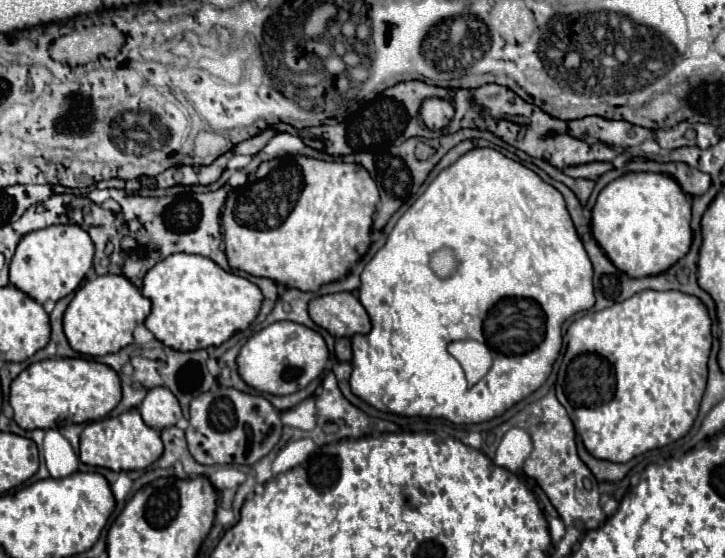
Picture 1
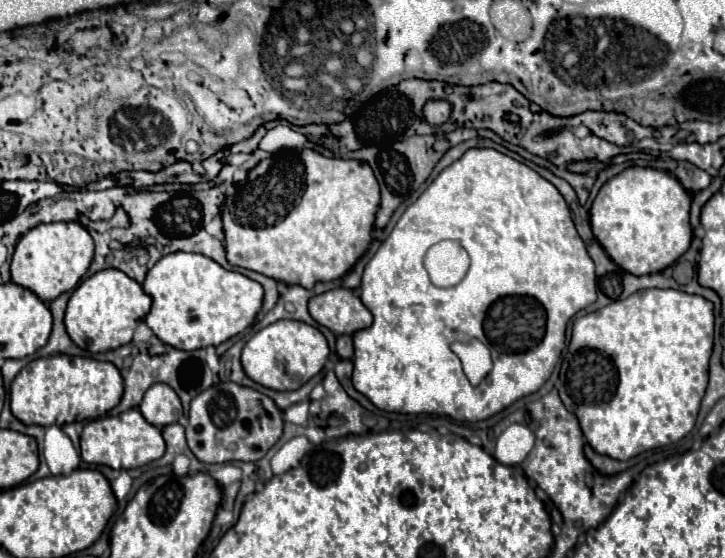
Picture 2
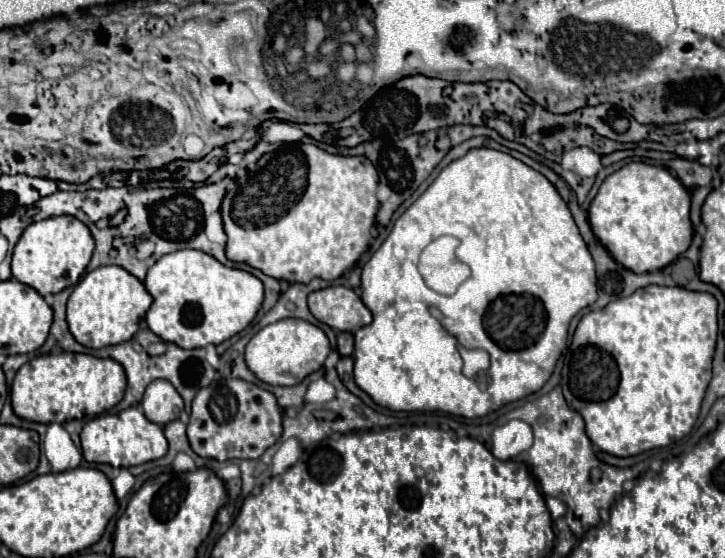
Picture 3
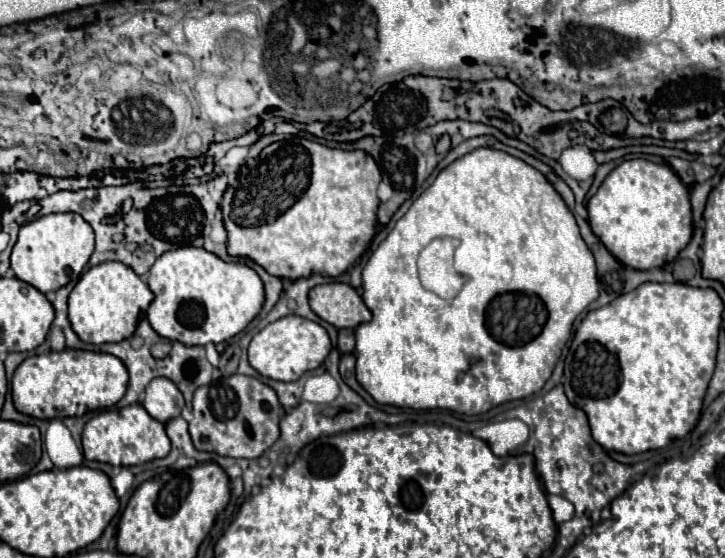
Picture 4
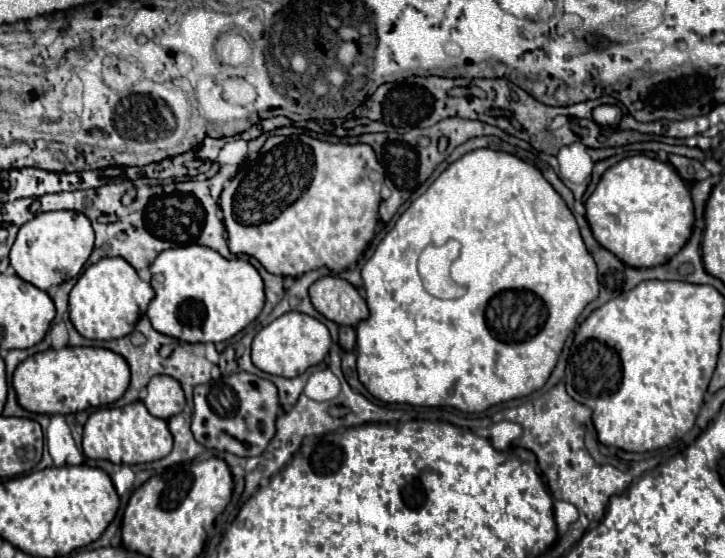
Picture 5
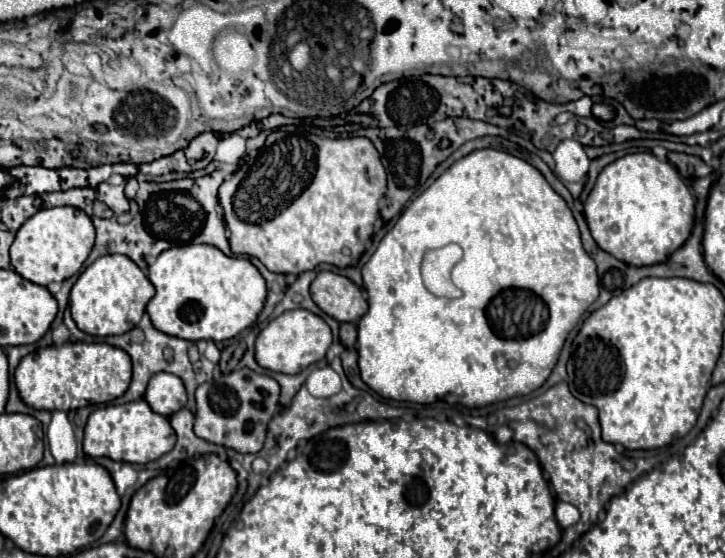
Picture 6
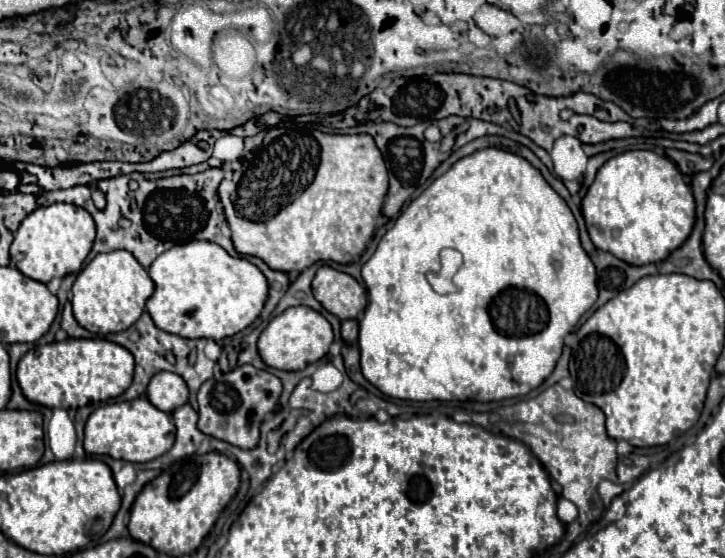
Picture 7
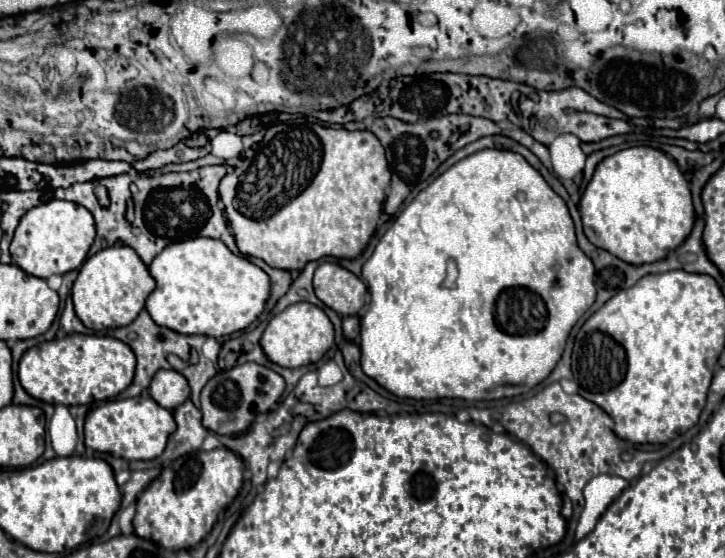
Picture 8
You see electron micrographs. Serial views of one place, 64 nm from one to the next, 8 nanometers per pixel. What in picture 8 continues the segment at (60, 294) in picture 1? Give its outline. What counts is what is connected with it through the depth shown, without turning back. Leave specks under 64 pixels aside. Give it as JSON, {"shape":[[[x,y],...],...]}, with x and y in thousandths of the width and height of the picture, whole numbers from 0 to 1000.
{"shape":[[[69,358],[39,376],[28,394],[19,416],[19,430],[14,437],[17,470],[28,477],[36,491],[61,502],[72,491],[91,491],[113,477],[130,434],[130,423],[130,391],[116,369],[108,369],[94,358]]]}

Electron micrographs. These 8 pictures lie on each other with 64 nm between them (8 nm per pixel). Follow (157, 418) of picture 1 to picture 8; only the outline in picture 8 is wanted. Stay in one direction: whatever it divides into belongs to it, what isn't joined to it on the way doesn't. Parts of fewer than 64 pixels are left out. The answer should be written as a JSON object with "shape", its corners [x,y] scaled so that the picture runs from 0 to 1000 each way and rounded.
{"shape":[[[221,663],[207,685],[207,710],[223,731],[240,735],[262,710],[262,692],[257,677],[243,663]]]}

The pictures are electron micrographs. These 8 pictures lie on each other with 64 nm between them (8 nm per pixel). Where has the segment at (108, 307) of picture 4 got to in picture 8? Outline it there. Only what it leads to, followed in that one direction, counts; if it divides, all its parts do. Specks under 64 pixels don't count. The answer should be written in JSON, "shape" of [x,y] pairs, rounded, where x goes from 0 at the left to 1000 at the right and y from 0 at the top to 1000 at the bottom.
{"shape":[[[154,441],[154,444],[138,448],[113,473],[108,498],[99,513],[105,566],[113,573],[119,588],[130,595],[177,584],[188,573],[188,566],[199,552],[199,541],[212,520],[212,513],[215,513],[212,498],[207,495],[204,480],[182,444]]]}

